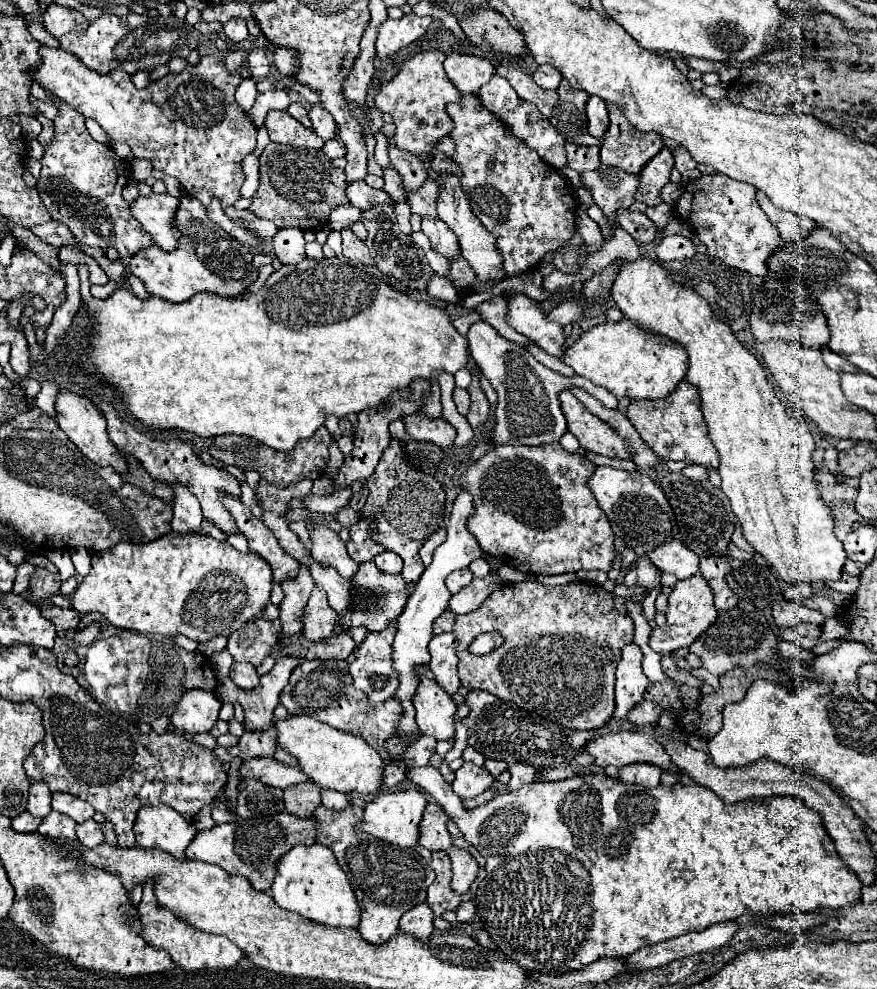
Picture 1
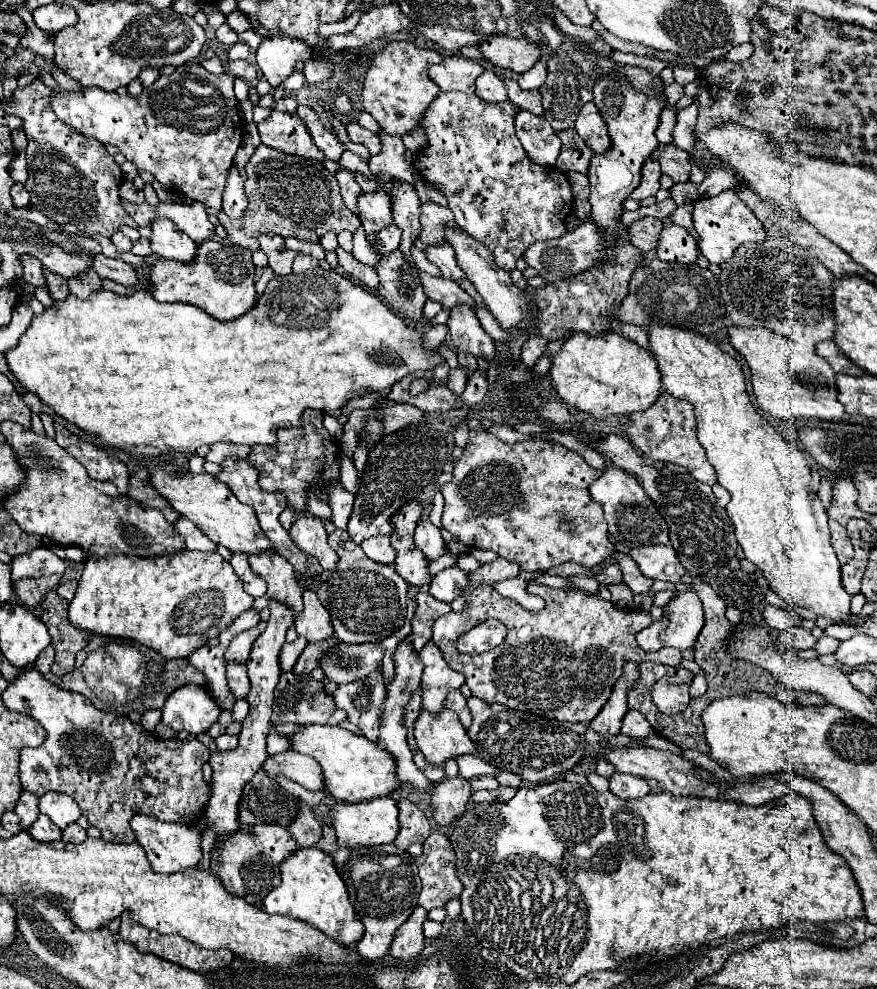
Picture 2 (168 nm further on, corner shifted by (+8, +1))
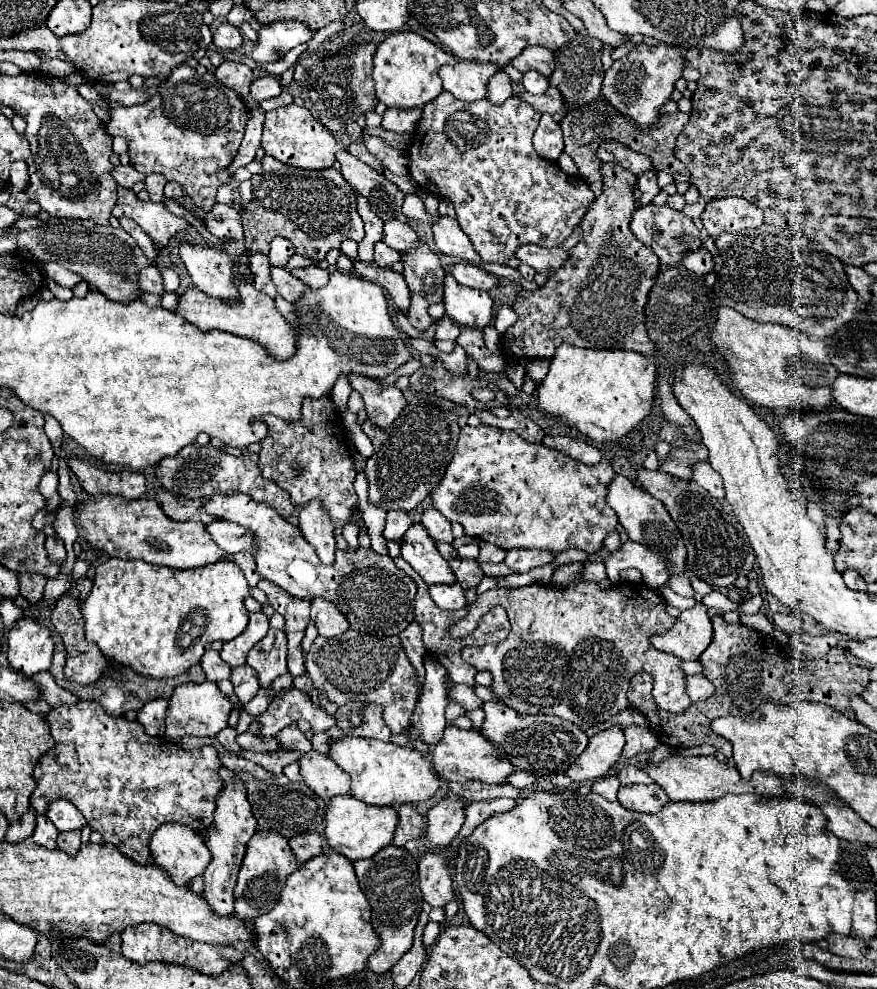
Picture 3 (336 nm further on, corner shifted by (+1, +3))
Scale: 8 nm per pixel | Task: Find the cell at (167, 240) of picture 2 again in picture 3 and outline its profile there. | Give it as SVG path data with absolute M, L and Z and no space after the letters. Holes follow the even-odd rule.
M183 242L179 256L195 288L203 294L219 300L239 300L239 290L233 284L233 260L227 252Z

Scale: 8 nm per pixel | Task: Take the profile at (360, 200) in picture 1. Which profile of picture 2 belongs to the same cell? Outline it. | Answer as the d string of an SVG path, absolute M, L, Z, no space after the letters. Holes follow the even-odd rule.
M382 186L374 192L362 192L358 196L358 216L366 230L366 234L378 232L384 226L392 224L392 210L390 210L390 198L382 190Z

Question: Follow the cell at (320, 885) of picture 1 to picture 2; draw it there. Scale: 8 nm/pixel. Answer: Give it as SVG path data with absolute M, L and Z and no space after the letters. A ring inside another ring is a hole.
M300 848L294 856L288 856L280 868L280 886L276 886L264 898L264 910L268 914L280 914L312 924L330 938L342 944L356 944L364 934L364 924L356 918L356 912L348 900L348 890L334 868L334 860L320 848Z

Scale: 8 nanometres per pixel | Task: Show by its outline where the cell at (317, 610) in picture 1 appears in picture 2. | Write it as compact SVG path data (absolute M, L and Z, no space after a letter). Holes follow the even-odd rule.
M304 590L304 608L296 616L294 628L298 636L306 638L308 642L326 640L334 634L330 614L326 612L326 608L322 608L322 602L318 600L318 594L314 590Z

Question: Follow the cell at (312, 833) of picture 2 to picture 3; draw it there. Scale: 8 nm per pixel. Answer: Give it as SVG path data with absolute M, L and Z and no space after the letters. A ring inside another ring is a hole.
M317 832L311 834L301 834L289 840L289 846L295 854L295 860L299 866L303 866L303 862L307 862L309 858L315 858L321 854L321 846L323 846L323 838Z

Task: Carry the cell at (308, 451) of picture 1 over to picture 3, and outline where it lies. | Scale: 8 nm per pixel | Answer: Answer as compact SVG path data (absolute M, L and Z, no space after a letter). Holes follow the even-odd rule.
M331 396L319 400L305 398L301 408L301 418L293 422L293 425L272 414L255 417L253 421L266 422L269 427L269 434L261 440L261 452L259 452L259 470L263 478L271 478L281 488L285 488L291 494L295 506L305 506L309 500L321 498L337 530L335 532L337 548L343 550L349 548L347 542L343 540L343 526L347 522L355 522L361 530L367 530L367 526L361 518L361 512L357 512L357 494L353 488L357 470L349 454L347 442L343 438L343 428Z

